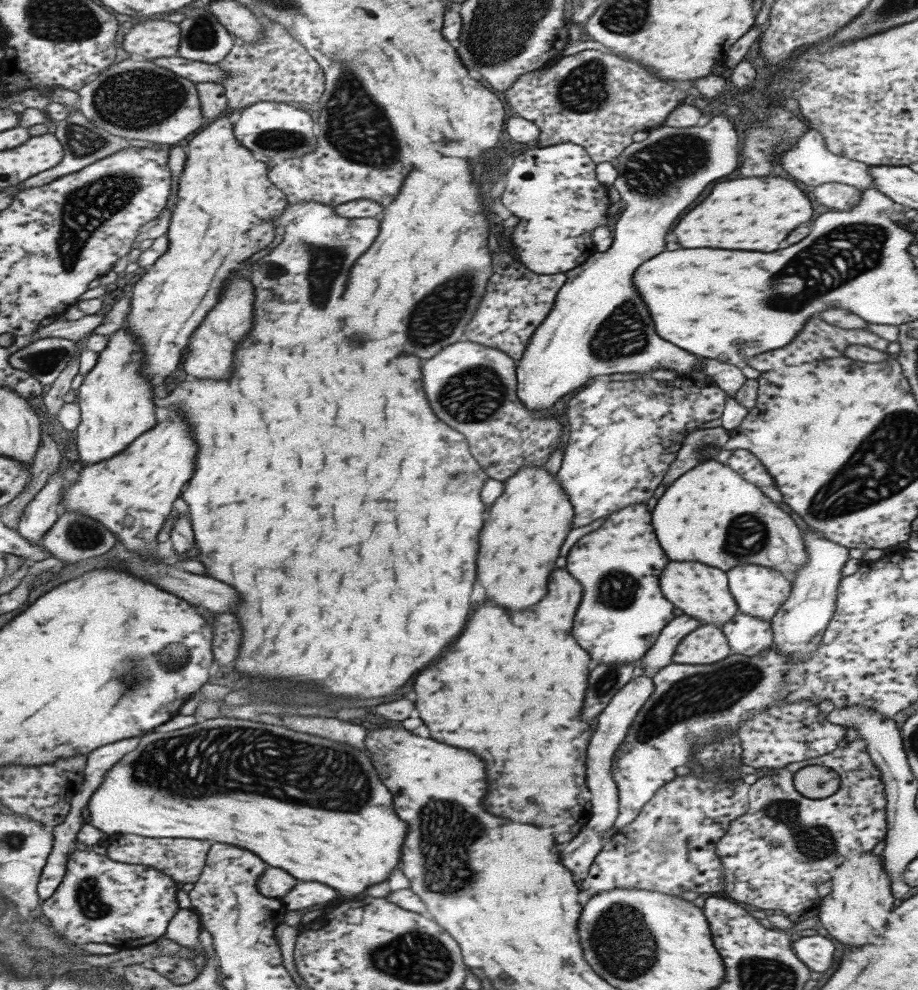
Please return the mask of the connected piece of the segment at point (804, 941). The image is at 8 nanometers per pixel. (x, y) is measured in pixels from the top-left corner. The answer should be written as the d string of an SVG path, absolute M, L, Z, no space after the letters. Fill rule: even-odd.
M819 934L793 938L791 948L793 954L813 972L825 972L833 962L833 944Z

